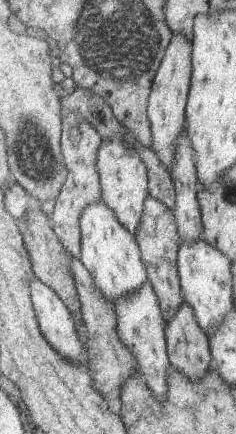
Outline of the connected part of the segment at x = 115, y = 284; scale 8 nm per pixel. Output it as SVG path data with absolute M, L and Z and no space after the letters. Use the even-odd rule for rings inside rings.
M102 198L83 212L80 226L81 260L92 275L94 286L107 301L117 304L121 298L138 292L148 282L146 264L143 263L136 236L131 234L129 228L123 226L118 215L102 202Z

